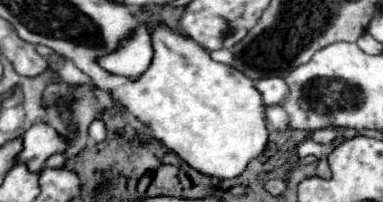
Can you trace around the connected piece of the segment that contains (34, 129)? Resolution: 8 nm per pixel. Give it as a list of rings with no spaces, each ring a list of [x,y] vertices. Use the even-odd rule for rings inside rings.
[[[33,124],[23,134],[23,150],[17,156],[17,162],[29,166],[29,170],[43,170],[45,160],[57,152],[65,152],[69,146],[67,138],[55,132],[49,124]]]

